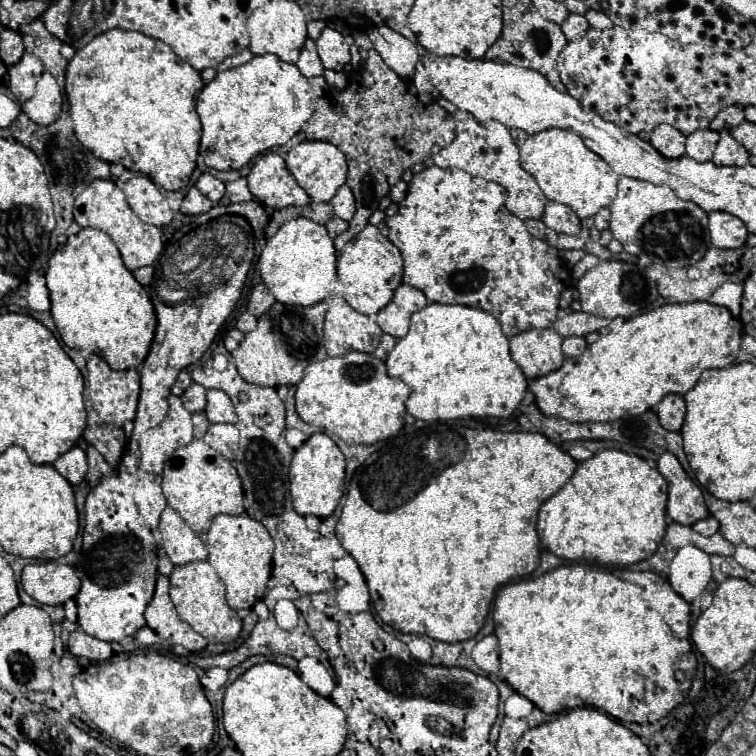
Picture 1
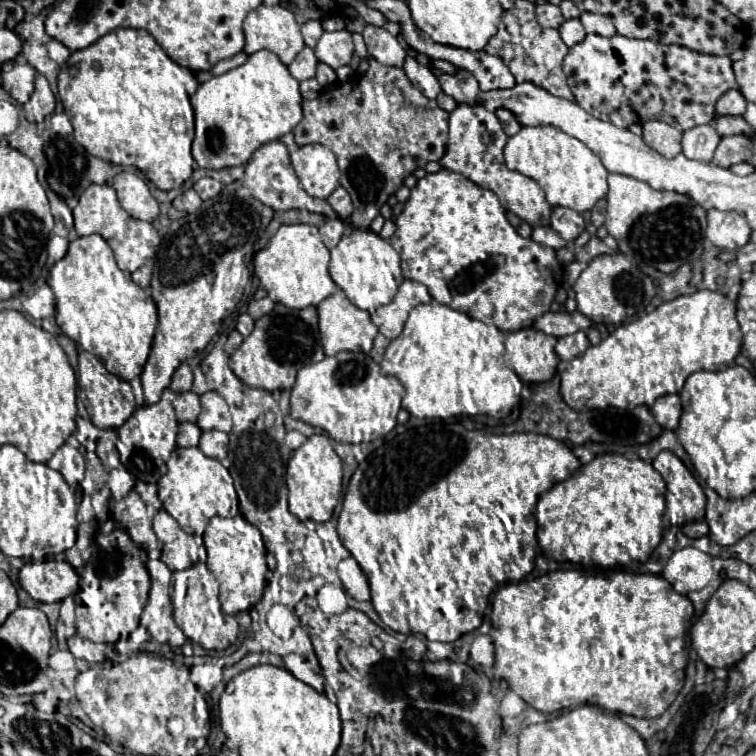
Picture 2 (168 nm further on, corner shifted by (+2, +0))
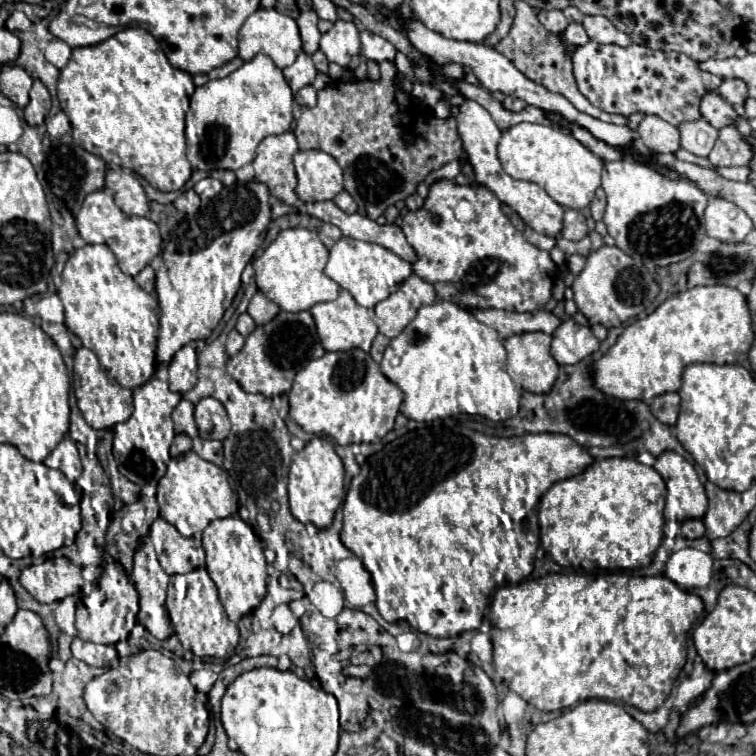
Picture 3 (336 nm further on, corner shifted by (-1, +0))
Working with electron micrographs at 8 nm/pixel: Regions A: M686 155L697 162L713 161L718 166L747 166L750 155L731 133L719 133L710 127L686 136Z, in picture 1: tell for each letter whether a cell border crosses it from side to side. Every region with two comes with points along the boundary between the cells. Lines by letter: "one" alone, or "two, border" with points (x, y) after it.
A: two, border (721, 133), (714, 147), (712, 160)

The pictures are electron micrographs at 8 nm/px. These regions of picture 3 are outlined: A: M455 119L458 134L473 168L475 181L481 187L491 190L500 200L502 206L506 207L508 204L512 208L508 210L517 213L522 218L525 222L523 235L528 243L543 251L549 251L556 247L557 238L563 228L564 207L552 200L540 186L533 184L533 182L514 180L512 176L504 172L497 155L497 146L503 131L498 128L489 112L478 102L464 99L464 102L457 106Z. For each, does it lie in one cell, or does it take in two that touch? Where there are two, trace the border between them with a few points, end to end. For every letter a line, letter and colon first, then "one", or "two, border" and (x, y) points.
A: two, border (525, 227), (528, 226), (540, 233), (557, 237)

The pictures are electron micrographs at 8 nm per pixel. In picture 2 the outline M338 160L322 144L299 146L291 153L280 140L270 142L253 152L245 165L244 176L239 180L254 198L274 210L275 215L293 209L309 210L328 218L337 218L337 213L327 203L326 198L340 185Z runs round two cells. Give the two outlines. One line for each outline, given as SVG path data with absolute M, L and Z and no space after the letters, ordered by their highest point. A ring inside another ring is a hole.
M280 140L265 144L253 152L245 165L244 176L238 184L239 186L243 184L251 192L249 198L254 198L262 202L264 206L272 208L275 215L293 209L305 209L309 212L321 214L326 219L338 217L326 199L315 198L305 193L291 165L290 152Z
M322 144L299 146L290 153L291 165L306 194L326 199L340 185L338 160Z

